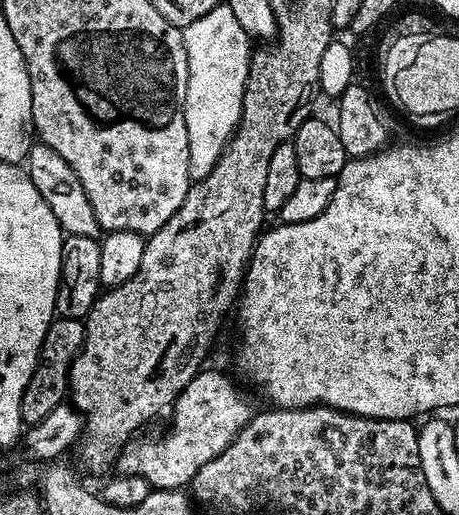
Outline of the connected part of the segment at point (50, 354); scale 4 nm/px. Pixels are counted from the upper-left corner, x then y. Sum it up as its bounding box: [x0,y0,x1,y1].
[20,317,86,427]

